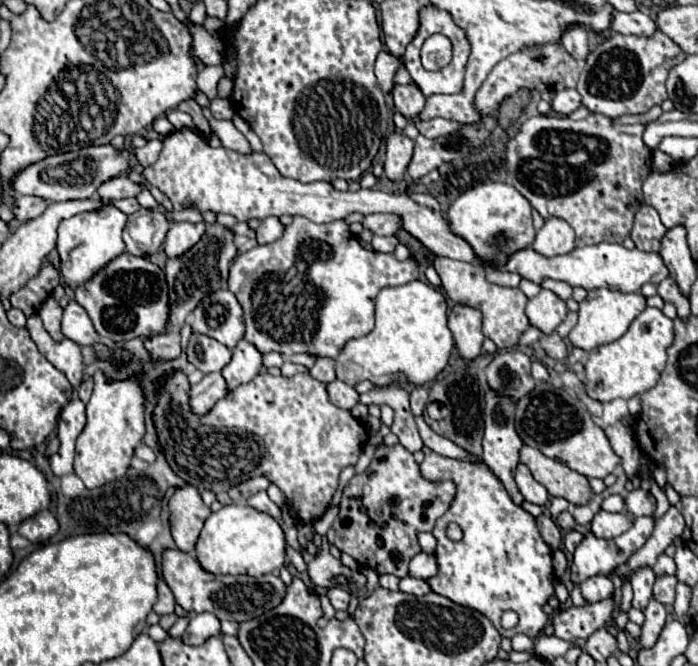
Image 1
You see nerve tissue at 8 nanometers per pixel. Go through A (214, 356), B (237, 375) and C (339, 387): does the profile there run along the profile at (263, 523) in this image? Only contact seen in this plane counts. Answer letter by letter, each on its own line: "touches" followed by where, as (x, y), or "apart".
A: apart
B: apart
C: apart

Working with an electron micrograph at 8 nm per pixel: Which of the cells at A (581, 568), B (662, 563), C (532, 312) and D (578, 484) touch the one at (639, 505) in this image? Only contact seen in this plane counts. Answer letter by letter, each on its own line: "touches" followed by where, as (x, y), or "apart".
A: touches (643, 515)
B: apart
C: apart
D: apart

